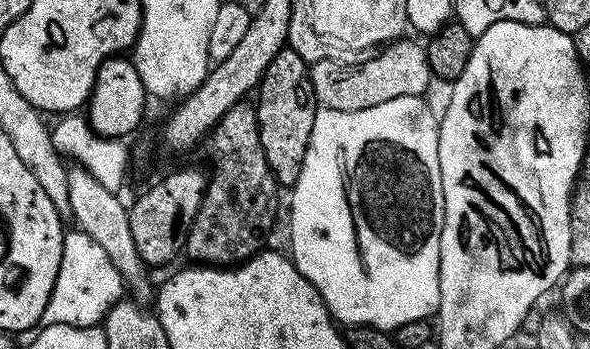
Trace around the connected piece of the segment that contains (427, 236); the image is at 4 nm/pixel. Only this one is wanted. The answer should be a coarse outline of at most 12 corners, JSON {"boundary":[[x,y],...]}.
{"boundary":[[321,108],[296,269],[339,324],[440,301],[436,111]]}

